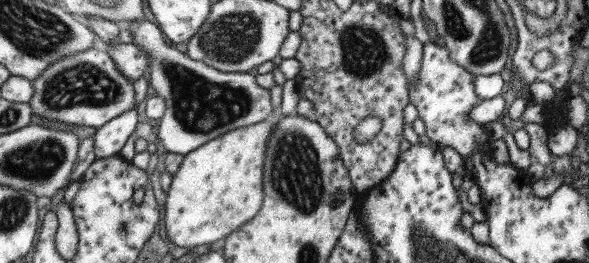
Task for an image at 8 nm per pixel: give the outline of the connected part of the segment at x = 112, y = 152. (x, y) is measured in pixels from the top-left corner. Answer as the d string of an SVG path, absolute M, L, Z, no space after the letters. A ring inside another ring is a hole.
M134 109L115 116L97 128L93 137L96 159L118 156L128 138L132 136L132 132L135 131L136 124L138 124L138 116Z

